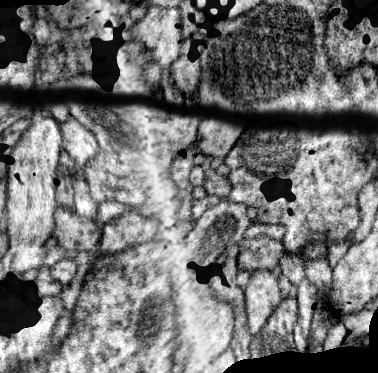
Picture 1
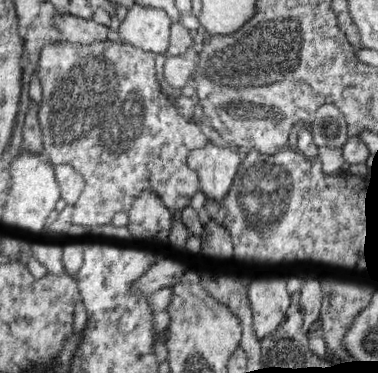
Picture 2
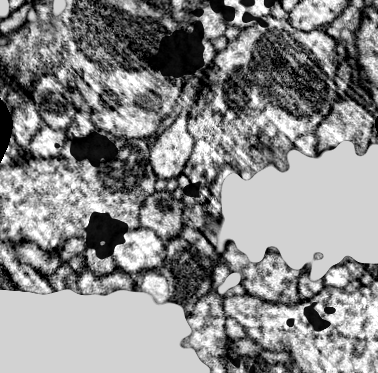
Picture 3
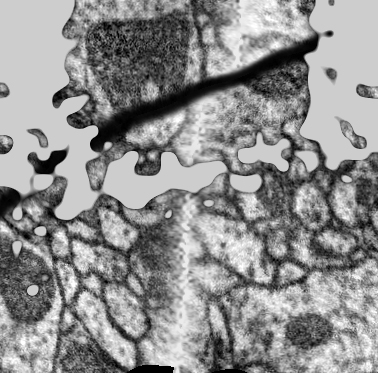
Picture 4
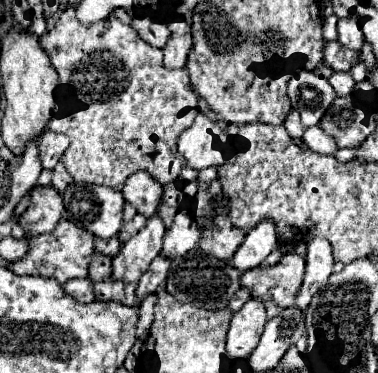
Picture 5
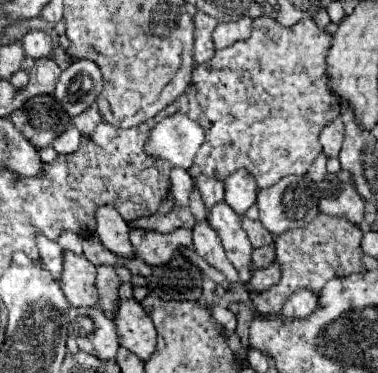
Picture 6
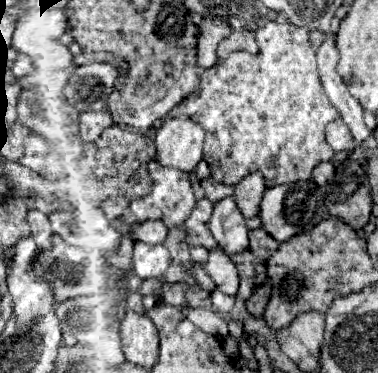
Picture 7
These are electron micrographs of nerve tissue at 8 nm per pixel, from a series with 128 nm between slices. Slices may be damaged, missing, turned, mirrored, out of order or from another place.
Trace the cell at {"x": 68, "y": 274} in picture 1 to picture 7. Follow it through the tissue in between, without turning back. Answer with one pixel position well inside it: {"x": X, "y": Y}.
{"x": 301, "y": 341}

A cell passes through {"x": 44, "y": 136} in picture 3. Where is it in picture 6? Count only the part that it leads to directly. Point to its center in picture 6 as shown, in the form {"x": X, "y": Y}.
{"x": 66, "y": 143}

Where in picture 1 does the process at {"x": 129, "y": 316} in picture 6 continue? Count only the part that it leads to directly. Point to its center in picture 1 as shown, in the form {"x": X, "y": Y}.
{"x": 264, "y": 293}

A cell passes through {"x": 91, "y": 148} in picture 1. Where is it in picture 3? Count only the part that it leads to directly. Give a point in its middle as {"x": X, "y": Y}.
{"x": 305, "y": 145}

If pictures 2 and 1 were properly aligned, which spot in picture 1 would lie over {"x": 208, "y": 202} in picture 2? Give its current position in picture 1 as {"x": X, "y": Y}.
{"x": 210, "y": 161}

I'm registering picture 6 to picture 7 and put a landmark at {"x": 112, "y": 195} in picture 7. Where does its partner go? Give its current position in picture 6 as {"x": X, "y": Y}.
{"x": 112, "y": 186}

